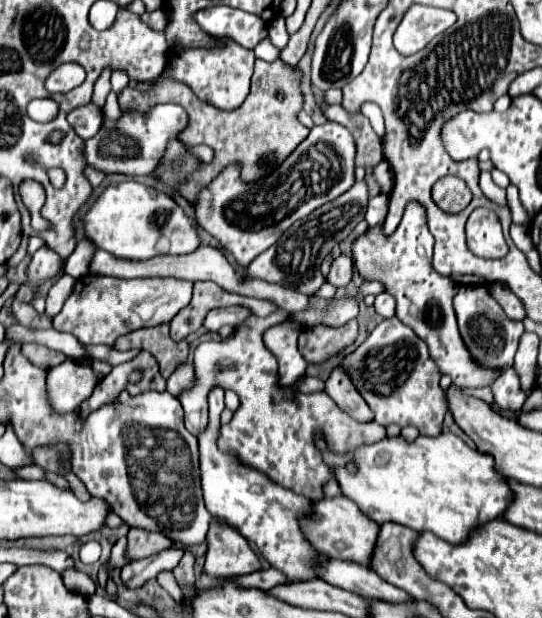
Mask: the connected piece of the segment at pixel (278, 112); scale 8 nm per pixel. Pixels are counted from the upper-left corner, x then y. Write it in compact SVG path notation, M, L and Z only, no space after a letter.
M281 60L255 62L251 92L237 110L219 110L209 102L199 100L187 84L171 82L171 78L167 78L167 82L159 82L159 86L151 90L151 94L139 94L139 90L129 86L119 92L119 106L123 108L137 108L145 112L149 106L161 104L161 102L173 102L187 110L189 126L181 134L183 142L187 144L201 142L213 148L215 152L213 160L209 163L201 163L199 169L195 170L195 174L191 174L191 182L187 182L187 186L179 190L179 194L189 202L195 198L195 194L201 188L205 188L211 182L211 178L215 178L231 162L243 164L245 182L253 182L263 178L265 174L271 174L271 170L275 170L287 158L287 154L291 154L295 146L299 146L309 134L309 128L299 124L295 116L303 106L303 96L299 90L299 72L283 64Z

